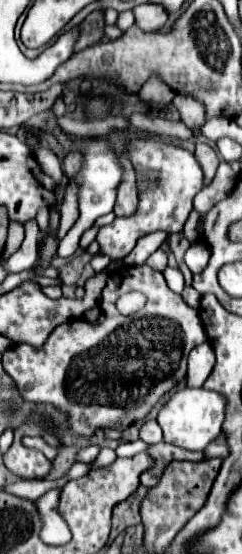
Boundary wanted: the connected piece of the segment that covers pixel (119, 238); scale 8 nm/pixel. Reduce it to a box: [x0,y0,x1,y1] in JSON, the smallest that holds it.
[97,139,203,261]

